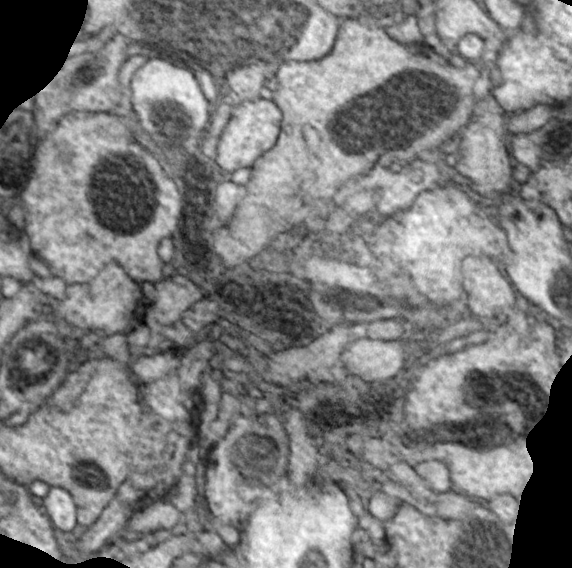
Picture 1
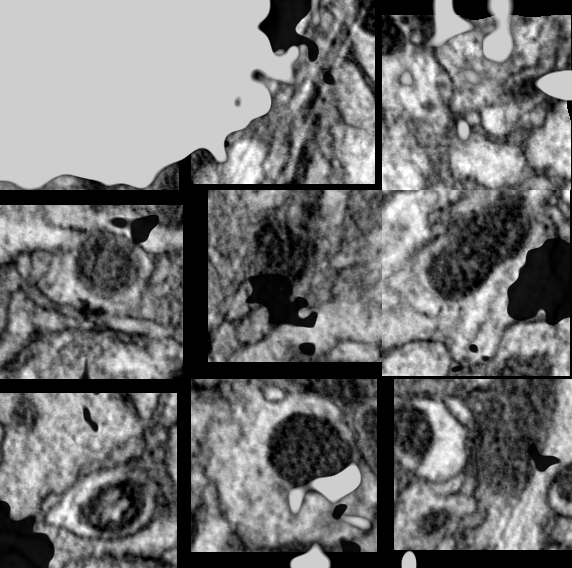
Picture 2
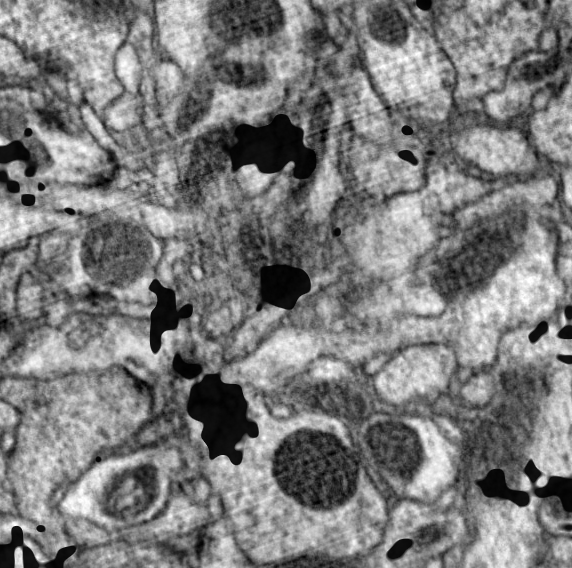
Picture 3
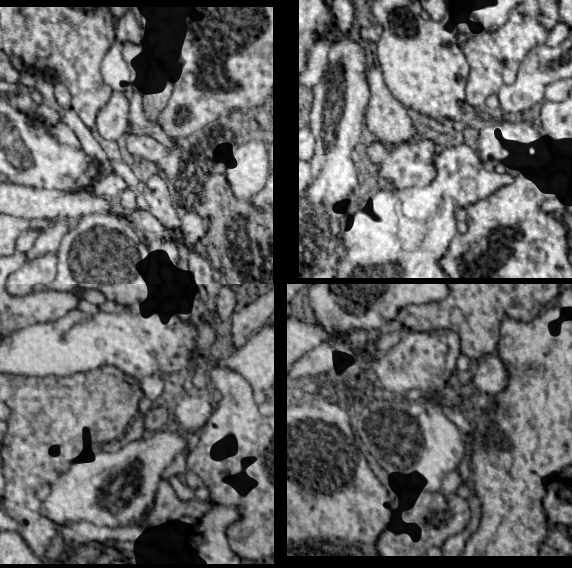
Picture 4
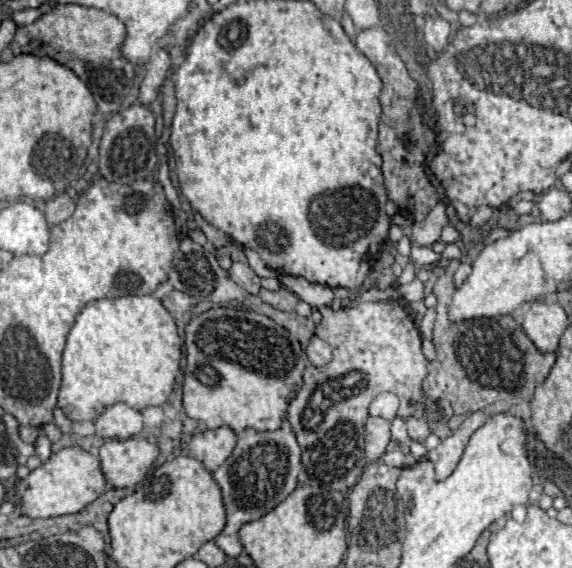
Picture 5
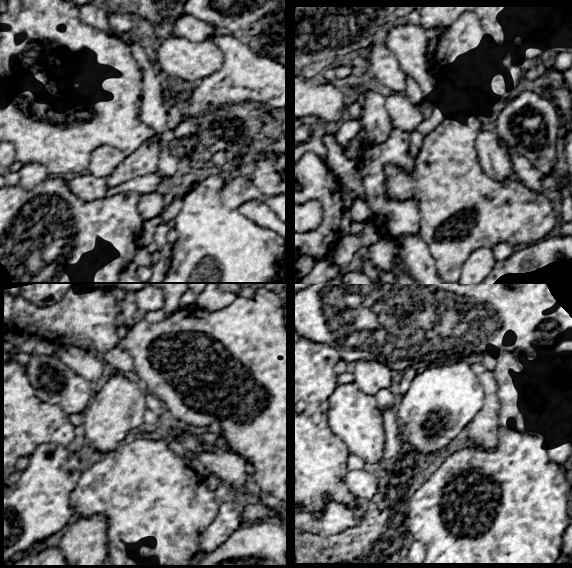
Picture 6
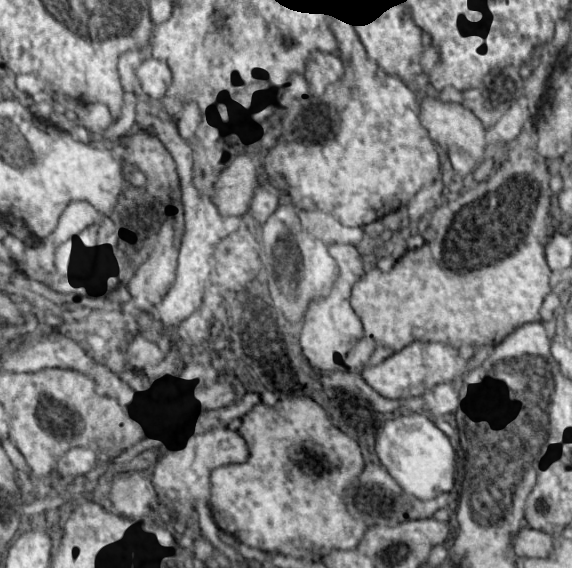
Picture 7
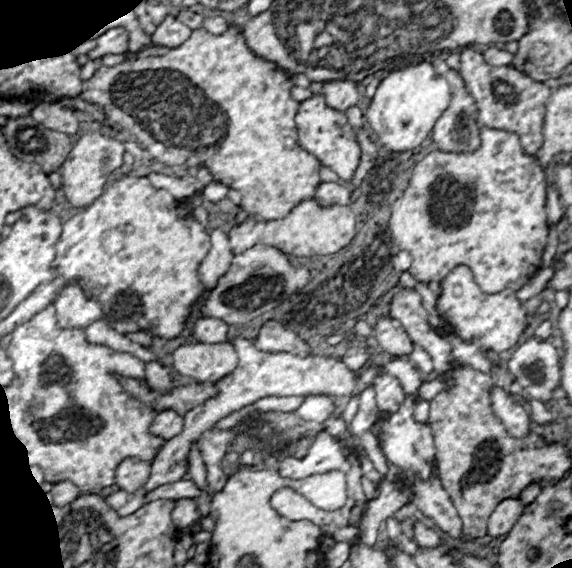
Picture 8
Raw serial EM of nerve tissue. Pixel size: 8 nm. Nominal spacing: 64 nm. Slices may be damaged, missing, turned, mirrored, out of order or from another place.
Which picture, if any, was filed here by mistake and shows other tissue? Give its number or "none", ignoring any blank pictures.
5

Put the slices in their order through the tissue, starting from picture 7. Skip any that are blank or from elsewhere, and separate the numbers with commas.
7, 8, 6, 1, 2, 3, 4

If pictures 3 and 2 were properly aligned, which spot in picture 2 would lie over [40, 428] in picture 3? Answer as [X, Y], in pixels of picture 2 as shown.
[26, 441]

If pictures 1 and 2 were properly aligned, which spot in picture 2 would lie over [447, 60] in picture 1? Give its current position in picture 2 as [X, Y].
[549, 208]

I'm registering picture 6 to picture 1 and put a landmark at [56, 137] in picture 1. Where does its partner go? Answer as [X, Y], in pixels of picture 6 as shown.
[546, 458]

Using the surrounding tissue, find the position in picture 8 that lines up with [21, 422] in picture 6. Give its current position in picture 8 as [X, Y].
[0, 180]

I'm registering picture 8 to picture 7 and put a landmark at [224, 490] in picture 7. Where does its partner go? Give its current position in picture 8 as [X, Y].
[501, 277]

